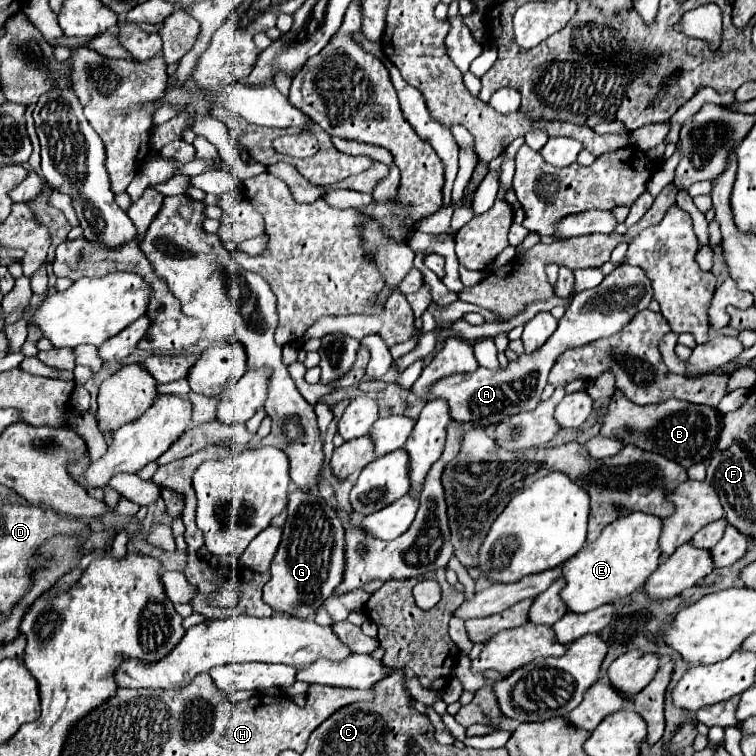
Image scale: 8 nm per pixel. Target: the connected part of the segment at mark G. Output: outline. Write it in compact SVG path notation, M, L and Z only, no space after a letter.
M293 491L287 505L287 523L281 545L271 563L271 581L263 587L263 601L275 611L305 619L335 591L343 579L343 525L335 509L319 495Z

